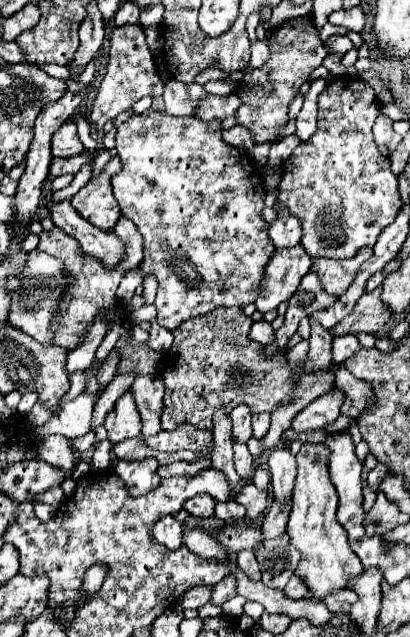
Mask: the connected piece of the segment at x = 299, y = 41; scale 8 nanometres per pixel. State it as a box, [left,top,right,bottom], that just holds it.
[238,17,328,143]

